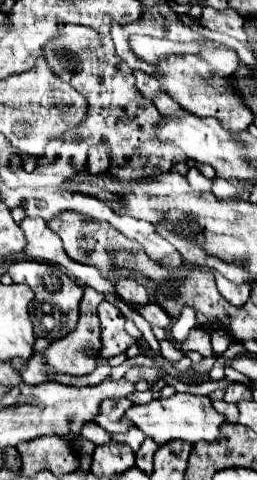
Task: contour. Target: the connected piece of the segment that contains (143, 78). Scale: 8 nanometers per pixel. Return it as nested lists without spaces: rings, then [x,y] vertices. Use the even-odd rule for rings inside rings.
[[[132,71],[134,77],[136,77],[136,91],[148,99],[148,101],[154,101],[156,97],[160,95],[166,95],[166,91],[162,89],[162,83],[160,83],[160,77],[154,77],[150,73],[144,73],[144,71]]]

